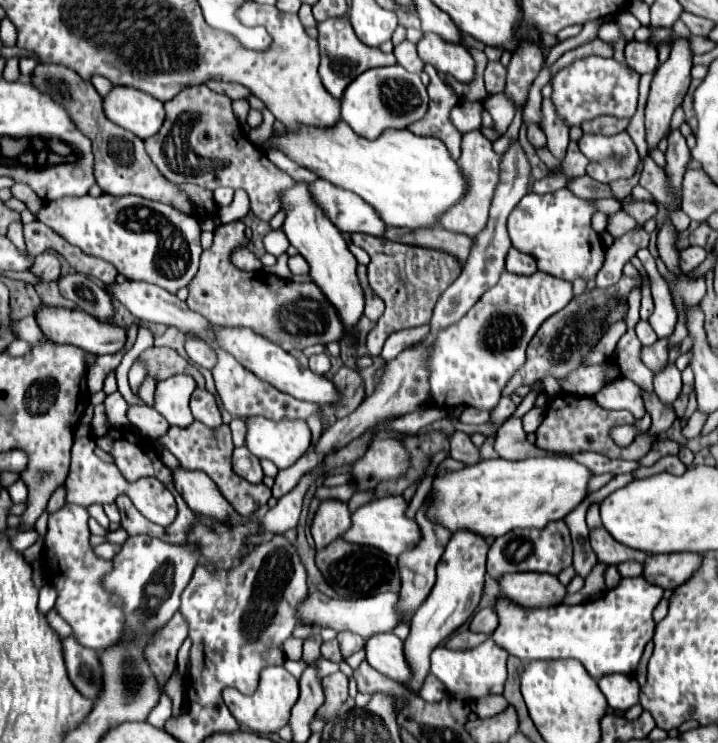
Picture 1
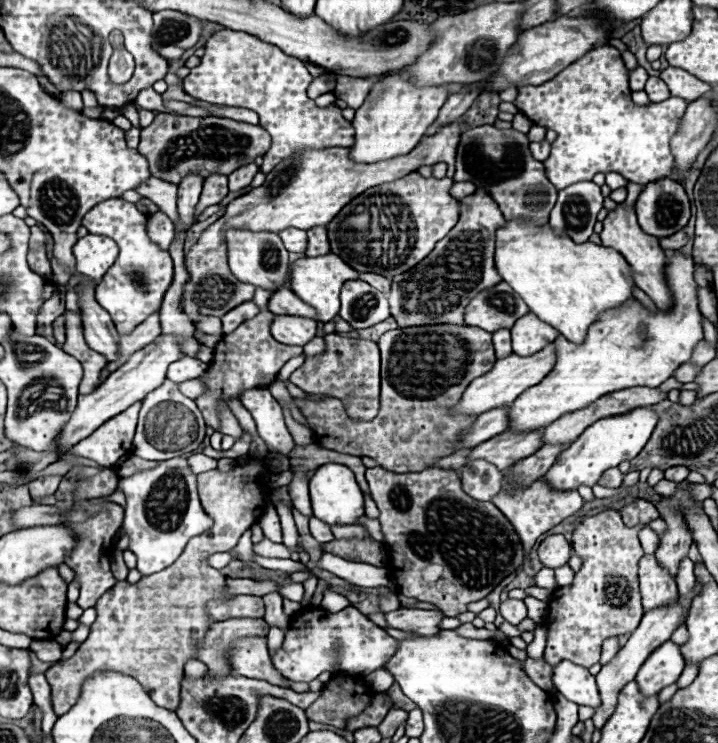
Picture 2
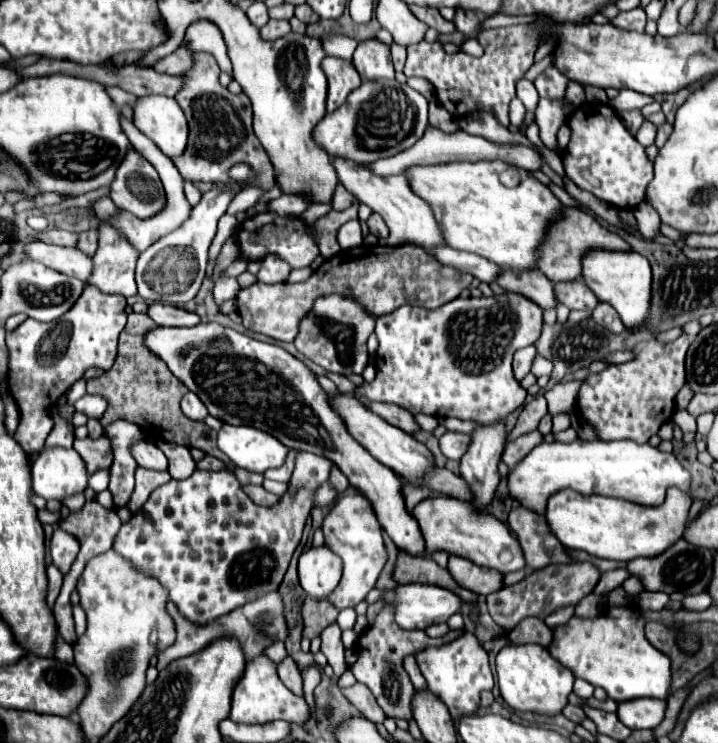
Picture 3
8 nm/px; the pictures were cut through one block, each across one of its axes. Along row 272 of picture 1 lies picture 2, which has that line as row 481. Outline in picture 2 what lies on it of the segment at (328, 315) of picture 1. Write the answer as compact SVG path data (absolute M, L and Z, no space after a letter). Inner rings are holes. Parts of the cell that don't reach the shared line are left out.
M246 456L242 460L236 460L236 464L230 472L210 470L210 472L198 474L200 502L202 502L204 512L212 518L212 528L202 532L200 536L194 536L188 542L182 556L166 570L150 574L150 576L142 576L140 582L136 582L136 584L128 584L128 580L120 580L120 582L116 582L114 588L110 588L104 596L100 596L100 600L94 606L98 612L98 618L90 626L88 640L82 642L82 646L78 648L78 652L72 658L60 660L46 670L46 678L52 686L52 708L54 708L56 716L66 714L78 702L80 692L82 692L82 682L88 676L92 676L96 670L116 670L116 672L128 674L144 686L144 690L152 696L152 700L158 706L170 708L170 710L178 708L184 662L188 658L194 658L194 650L198 648L206 630L212 624L212 620L204 612L204 606L208 600L228 600L220 592L224 586L224 578L220 578L218 572L208 570L208 556L212 556L214 552L232 550L236 546L238 538L246 530L250 530L252 524L256 524L258 518L264 514L266 496L268 496L268 484L266 484L268 470L270 470L270 466L266 464L266 458Z

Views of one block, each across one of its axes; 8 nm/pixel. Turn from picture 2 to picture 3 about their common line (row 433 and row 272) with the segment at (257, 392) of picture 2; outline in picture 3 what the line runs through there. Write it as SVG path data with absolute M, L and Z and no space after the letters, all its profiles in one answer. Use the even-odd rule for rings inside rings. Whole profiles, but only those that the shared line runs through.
M270 256L270 258L264 258L262 260L262 268L258 272L258 280L264 282L264 284L276 284L276 282L286 282L290 274L290 266L276 258L276 256Z

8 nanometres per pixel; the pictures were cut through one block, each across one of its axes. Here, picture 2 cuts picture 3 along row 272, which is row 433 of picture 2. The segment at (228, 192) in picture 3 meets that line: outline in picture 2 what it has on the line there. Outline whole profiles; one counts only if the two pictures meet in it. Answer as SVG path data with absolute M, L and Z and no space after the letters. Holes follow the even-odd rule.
M166 380L160 388L152 390L142 400L142 410L138 418L134 444L132 444L132 454L144 460L154 460L154 462L188 456L200 448L204 434L206 434L206 424L204 424L202 412L198 410L196 402L188 400L178 390L178 384L172 384L172 380ZM156 428L164 428L164 430L156 430Z

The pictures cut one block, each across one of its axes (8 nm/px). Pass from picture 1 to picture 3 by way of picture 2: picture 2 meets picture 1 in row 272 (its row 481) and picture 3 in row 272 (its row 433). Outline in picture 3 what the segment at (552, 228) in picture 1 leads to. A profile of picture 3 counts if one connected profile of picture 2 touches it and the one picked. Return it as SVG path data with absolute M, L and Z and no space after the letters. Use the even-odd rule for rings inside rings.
M588 252L584 258L584 282L602 302L608 302L620 314L626 328L656 336L648 324L652 304L652 268L644 256L636 252Z

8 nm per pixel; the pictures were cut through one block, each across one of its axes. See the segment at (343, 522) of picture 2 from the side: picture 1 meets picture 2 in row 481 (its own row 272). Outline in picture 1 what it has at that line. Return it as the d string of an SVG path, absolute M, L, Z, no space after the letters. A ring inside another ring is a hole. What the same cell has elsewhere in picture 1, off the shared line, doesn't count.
M296 182L296 186L282 190L280 200L282 200L282 210L286 212L286 220L282 226L284 234L288 236L290 244L306 258L306 262L310 264L312 280L336 306L340 318L344 320L346 330L350 332L352 326L360 320L364 310L364 294L356 278L356 264L358 264L356 258L348 250L342 232L332 224L332 220L326 216L320 204L314 200L308 182Z

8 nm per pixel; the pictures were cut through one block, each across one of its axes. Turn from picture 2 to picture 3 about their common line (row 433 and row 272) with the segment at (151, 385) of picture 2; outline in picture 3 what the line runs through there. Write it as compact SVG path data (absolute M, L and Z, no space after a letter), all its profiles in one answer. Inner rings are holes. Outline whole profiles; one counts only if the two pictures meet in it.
M32 242L26 246L26 258L34 260L34 262L42 262L48 268L58 270L62 274L80 278L82 282L86 282L88 274L92 274L92 258L76 248Z

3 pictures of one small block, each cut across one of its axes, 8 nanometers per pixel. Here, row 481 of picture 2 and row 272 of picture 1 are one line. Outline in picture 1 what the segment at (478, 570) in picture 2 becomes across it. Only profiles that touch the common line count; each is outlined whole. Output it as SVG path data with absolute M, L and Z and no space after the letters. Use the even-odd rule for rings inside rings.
M352 234L352 242L370 254L368 282L370 282L370 288L386 304L384 314L378 318L376 326L366 336L366 348L370 356L380 356L382 344L392 332L430 322L434 304L438 302L440 294L458 278L460 264L450 254L406 246L406 244L398 244L388 238L376 238L370 234Z

